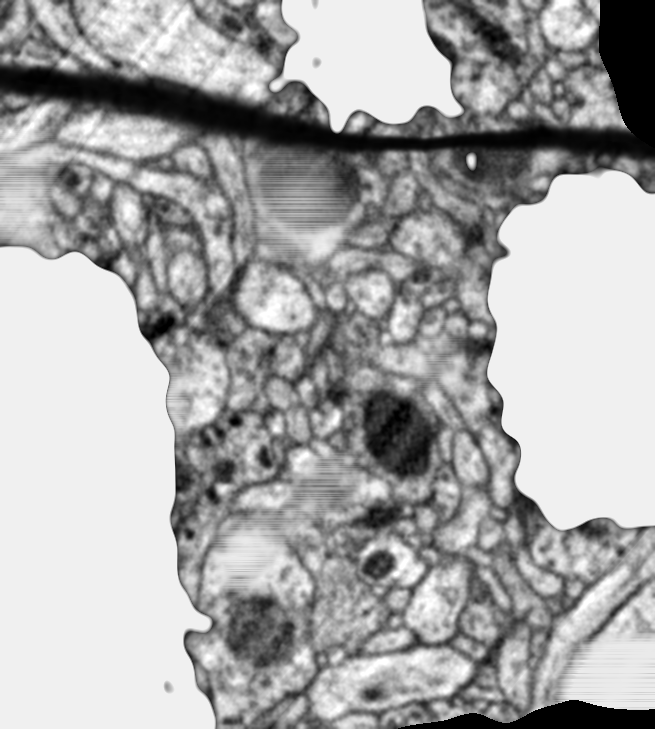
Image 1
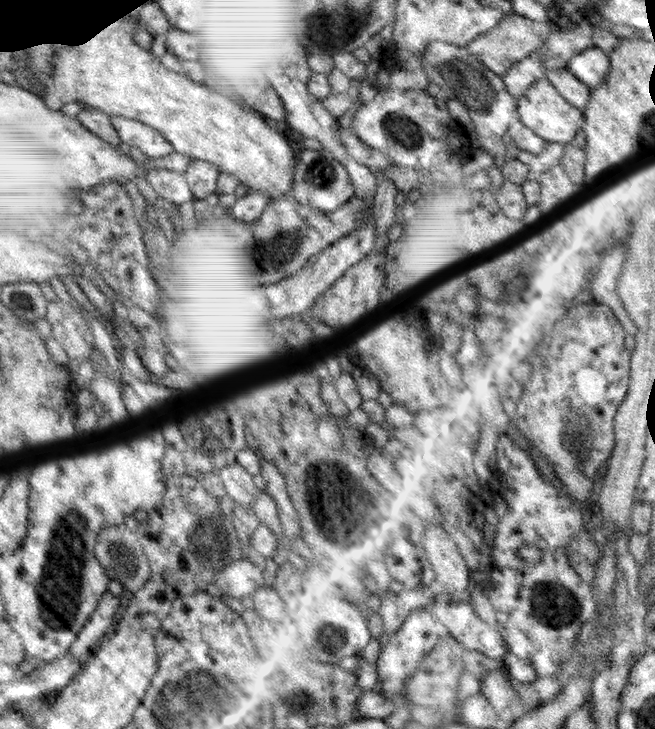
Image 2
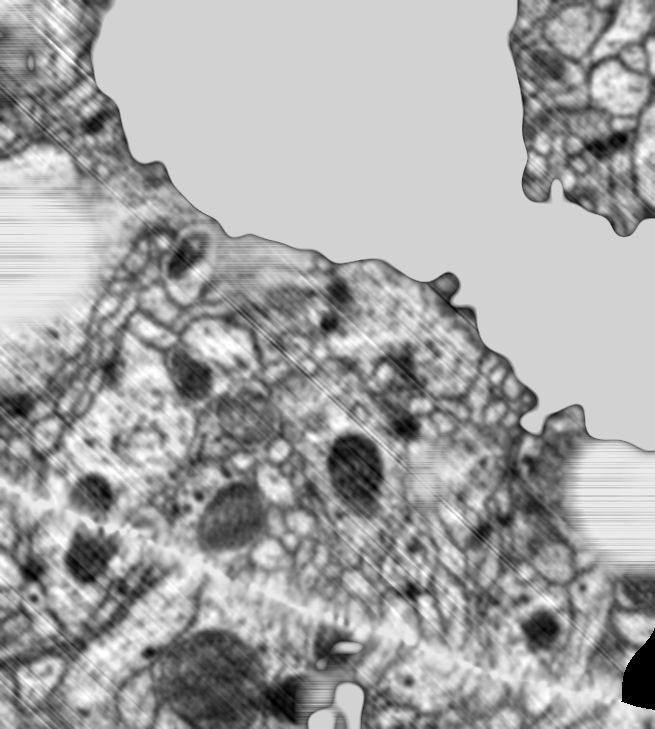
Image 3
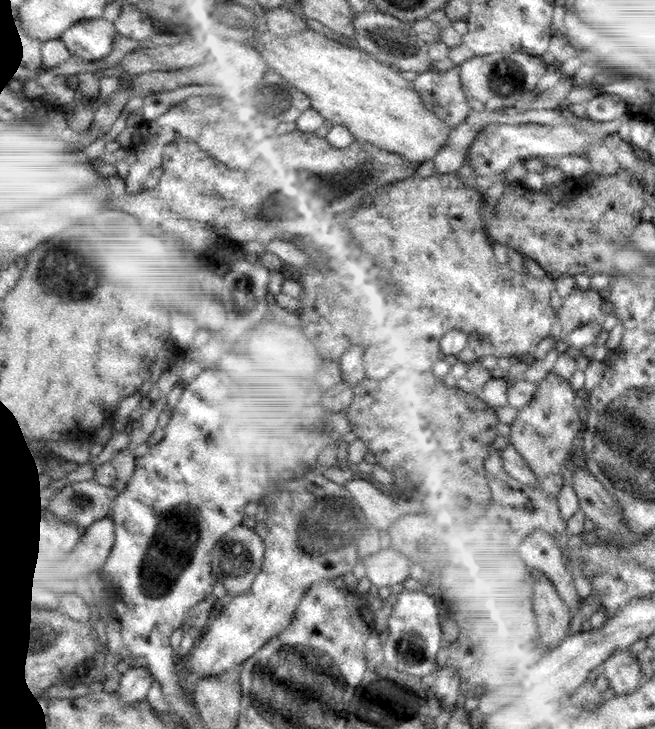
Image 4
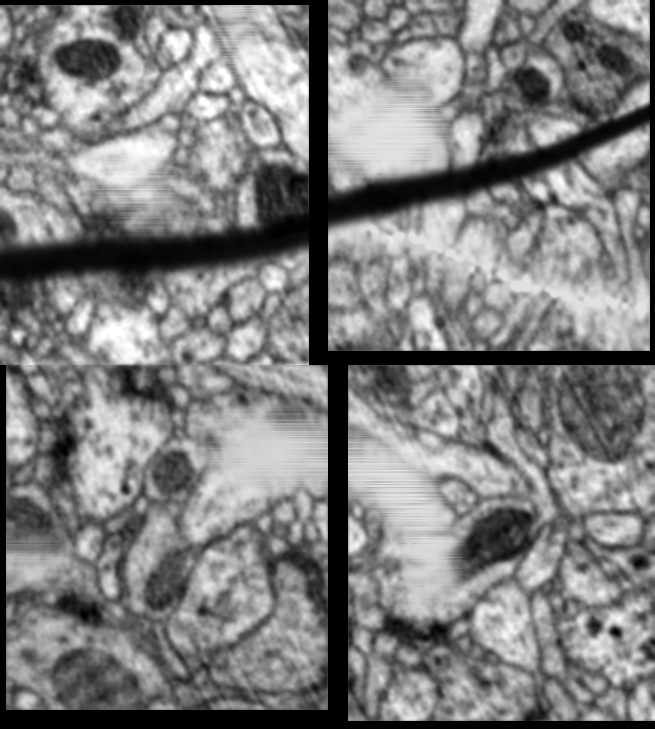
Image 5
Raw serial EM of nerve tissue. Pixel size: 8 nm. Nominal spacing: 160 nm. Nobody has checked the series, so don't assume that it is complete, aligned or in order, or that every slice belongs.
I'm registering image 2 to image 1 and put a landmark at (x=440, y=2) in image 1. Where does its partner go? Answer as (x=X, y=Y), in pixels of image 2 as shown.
(x=405, y=87)

